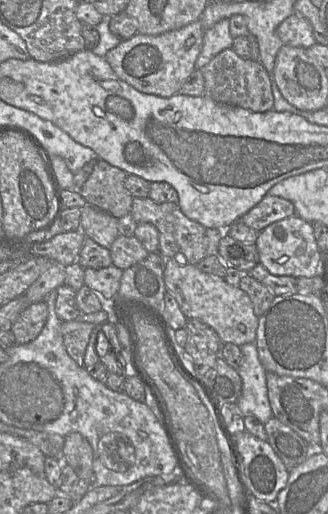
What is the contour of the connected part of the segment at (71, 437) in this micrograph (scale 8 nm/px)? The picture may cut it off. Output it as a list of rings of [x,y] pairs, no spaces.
[[[72,432],[64,437],[63,463],[71,466],[81,478],[95,485],[92,447],[82,434]]]

